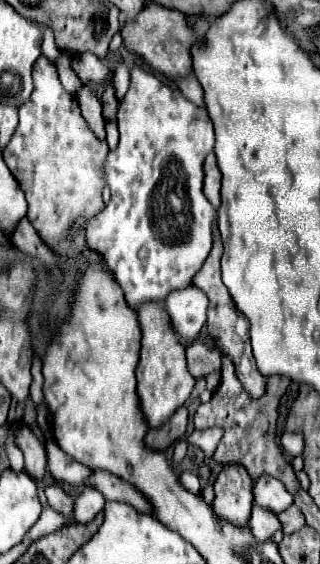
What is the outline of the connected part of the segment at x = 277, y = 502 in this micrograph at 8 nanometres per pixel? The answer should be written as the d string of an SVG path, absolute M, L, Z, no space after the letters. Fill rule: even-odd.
M261 476L253 486L253 494L255 494L255 504L275 514L281 514L293 504L293 496L287 492L287 488L271 476Z

